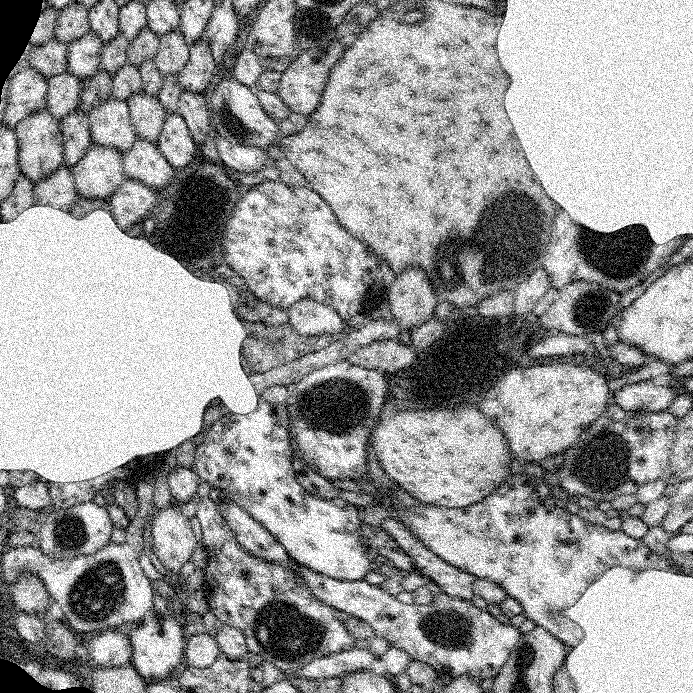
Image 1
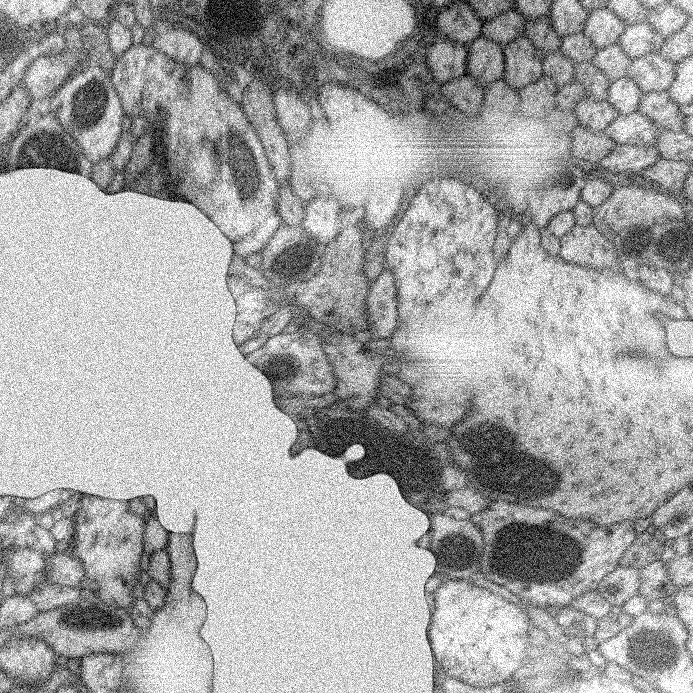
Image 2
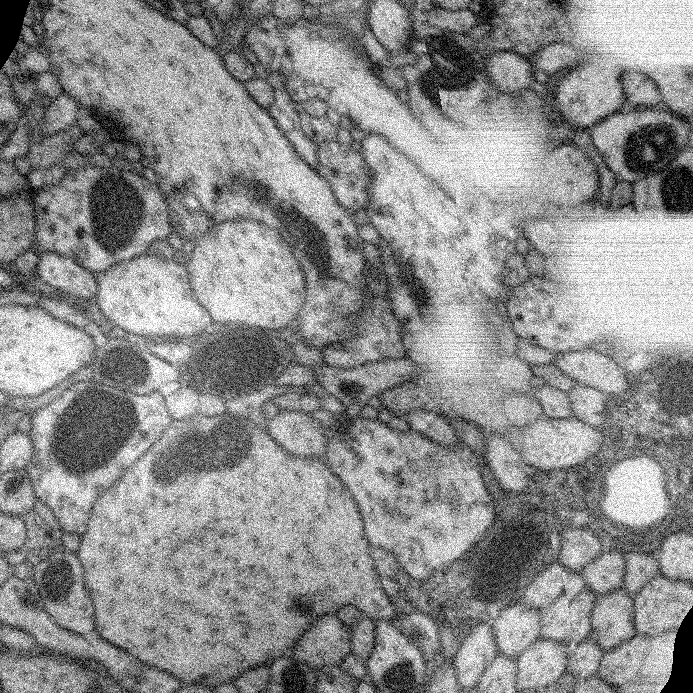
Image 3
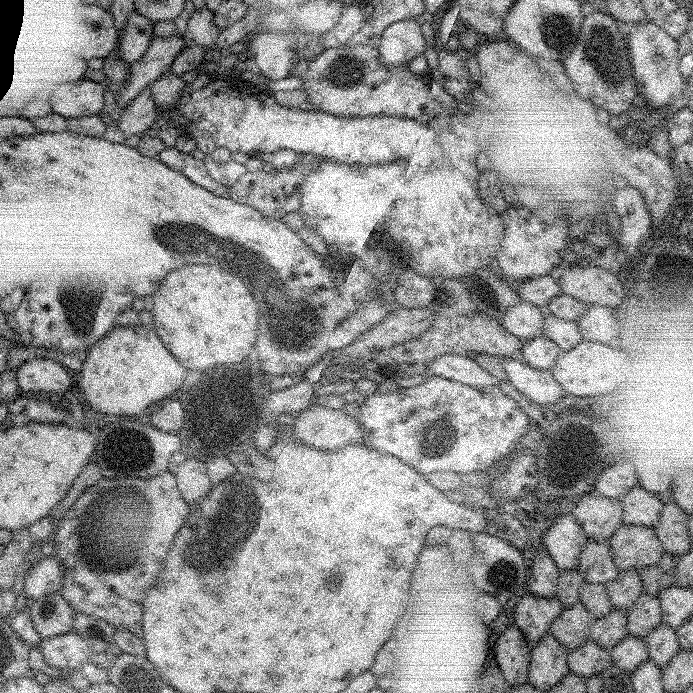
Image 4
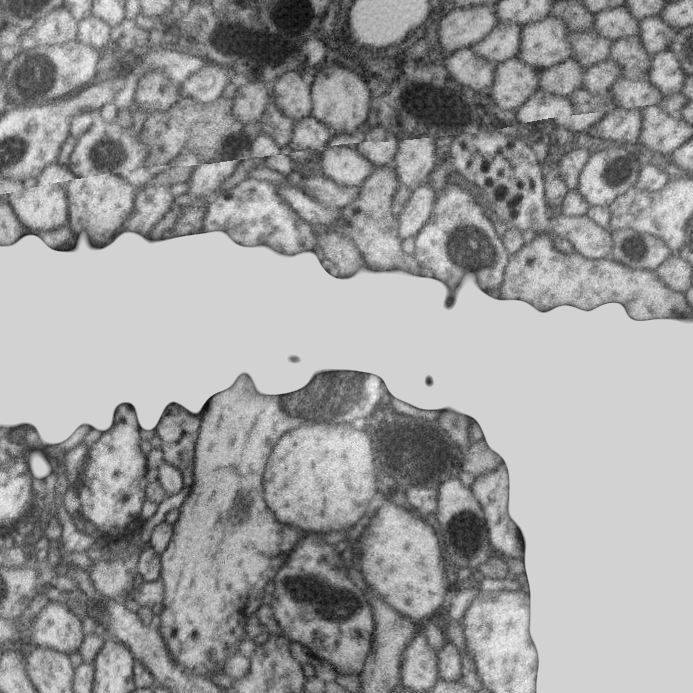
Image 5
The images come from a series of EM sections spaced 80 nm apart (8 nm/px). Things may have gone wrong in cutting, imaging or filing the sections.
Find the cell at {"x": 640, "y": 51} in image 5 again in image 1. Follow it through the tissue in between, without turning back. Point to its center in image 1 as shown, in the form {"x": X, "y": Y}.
{"x": 146, "y": 45}

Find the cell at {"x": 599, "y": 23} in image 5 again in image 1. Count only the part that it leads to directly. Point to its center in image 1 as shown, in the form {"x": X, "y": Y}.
{"x": 113, "y": 56}

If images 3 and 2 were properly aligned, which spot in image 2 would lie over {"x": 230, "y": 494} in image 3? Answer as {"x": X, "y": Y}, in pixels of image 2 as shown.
{"x": 544, "y": 422}

